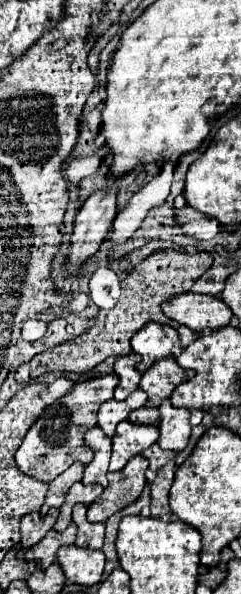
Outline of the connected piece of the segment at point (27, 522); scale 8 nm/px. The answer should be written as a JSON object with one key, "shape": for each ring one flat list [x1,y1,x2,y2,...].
{"shape":[[50,511,46,517,42,517,40,513,32,513,32,515,28,513,22,519,22,527,20,527,20,531,22,531,22,547,30,549,40,539,44,539,46,533,54,527,56,517,58,517,58,511]]}

